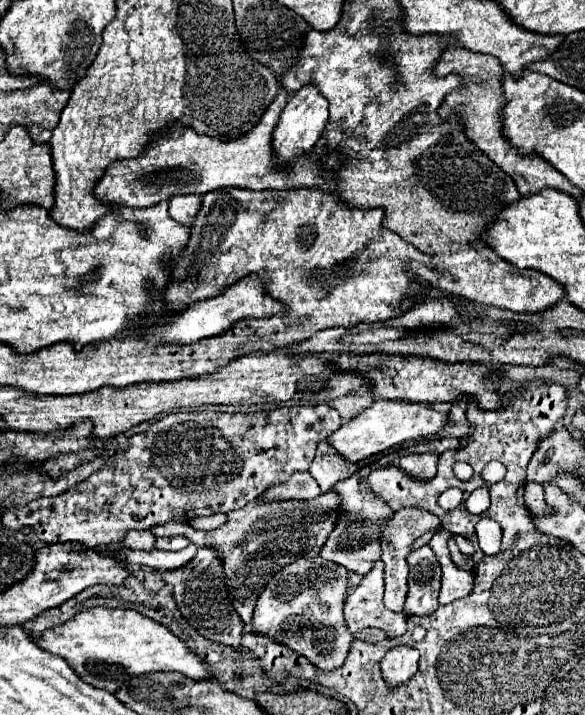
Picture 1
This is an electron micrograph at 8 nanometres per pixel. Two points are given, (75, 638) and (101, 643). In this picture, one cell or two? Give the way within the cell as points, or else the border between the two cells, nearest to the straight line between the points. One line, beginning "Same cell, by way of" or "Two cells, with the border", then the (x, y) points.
Same cell, by way of (87, 642)

